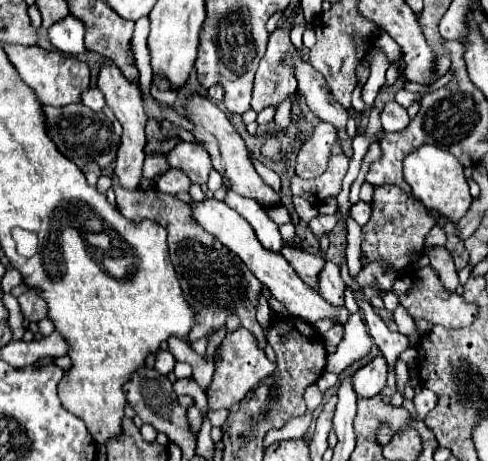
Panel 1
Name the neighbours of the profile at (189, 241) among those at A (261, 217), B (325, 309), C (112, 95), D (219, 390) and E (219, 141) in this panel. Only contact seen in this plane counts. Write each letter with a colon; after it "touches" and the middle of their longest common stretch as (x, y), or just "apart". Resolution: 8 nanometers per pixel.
A: apart
B: touches (225, 246)
C: touches (119, 182)
D: touches (254, 336)
E: apart

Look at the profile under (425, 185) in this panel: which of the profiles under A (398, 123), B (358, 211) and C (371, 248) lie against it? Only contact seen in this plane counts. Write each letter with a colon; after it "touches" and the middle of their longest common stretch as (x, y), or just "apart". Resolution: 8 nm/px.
A: apart
B: apart
C: touches (419, 200)

